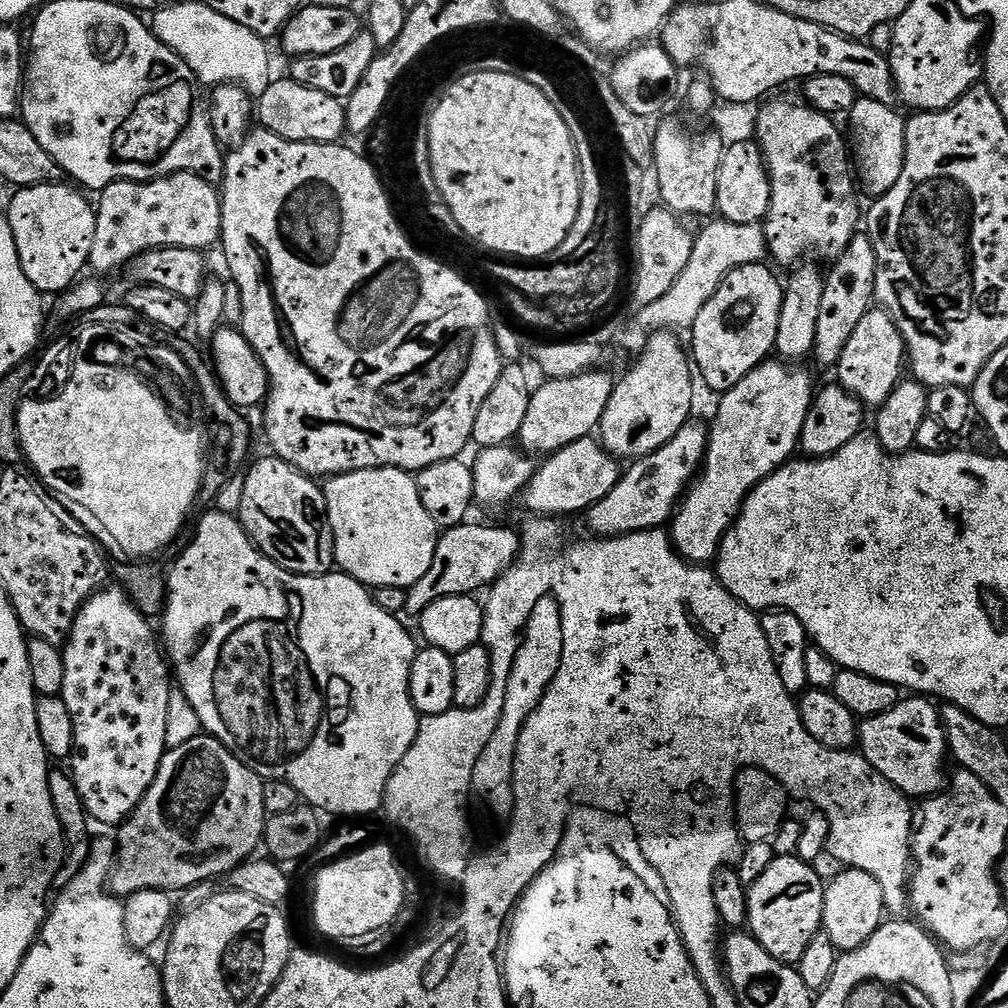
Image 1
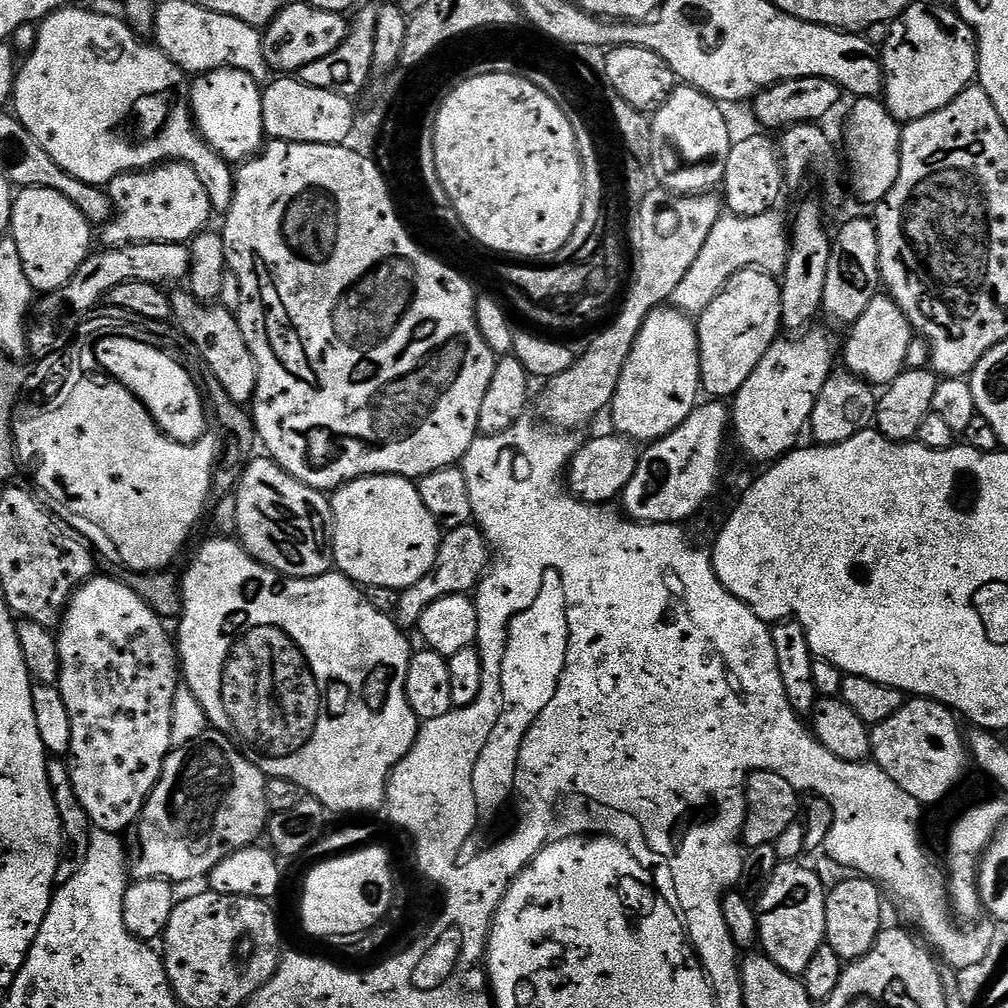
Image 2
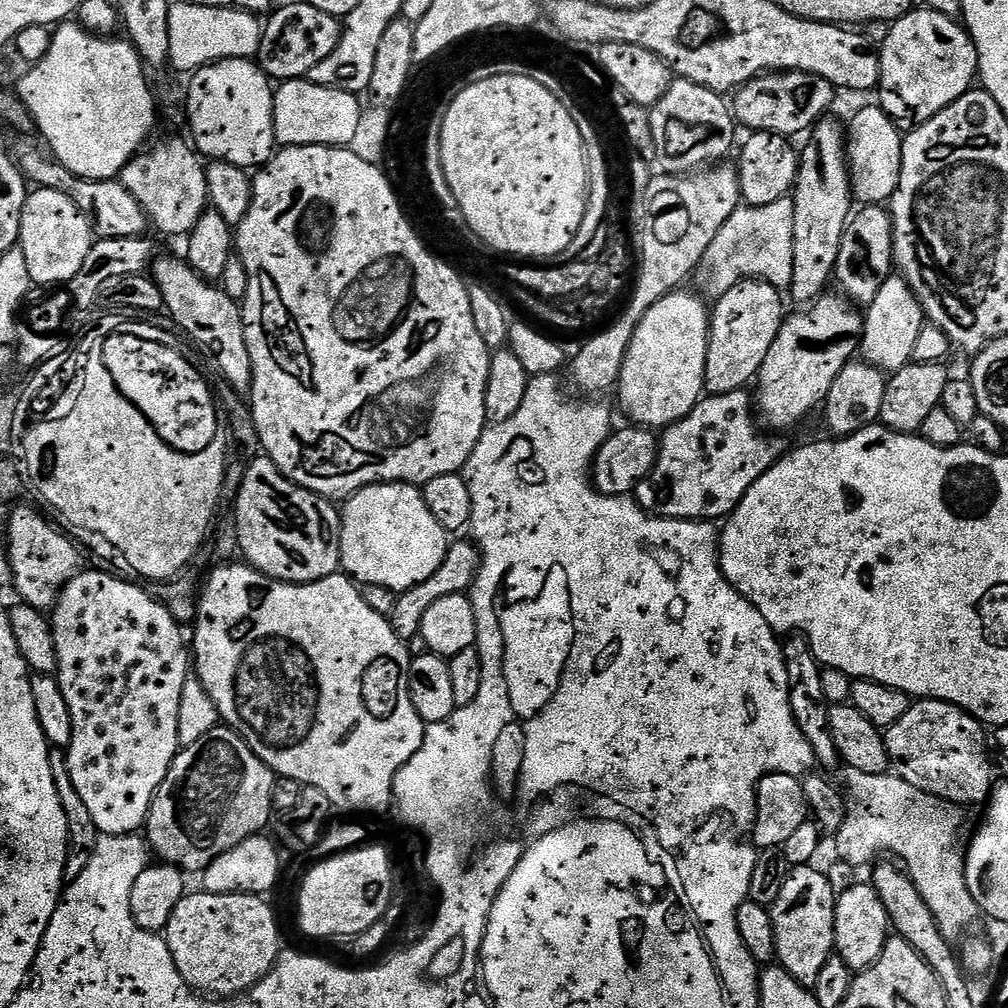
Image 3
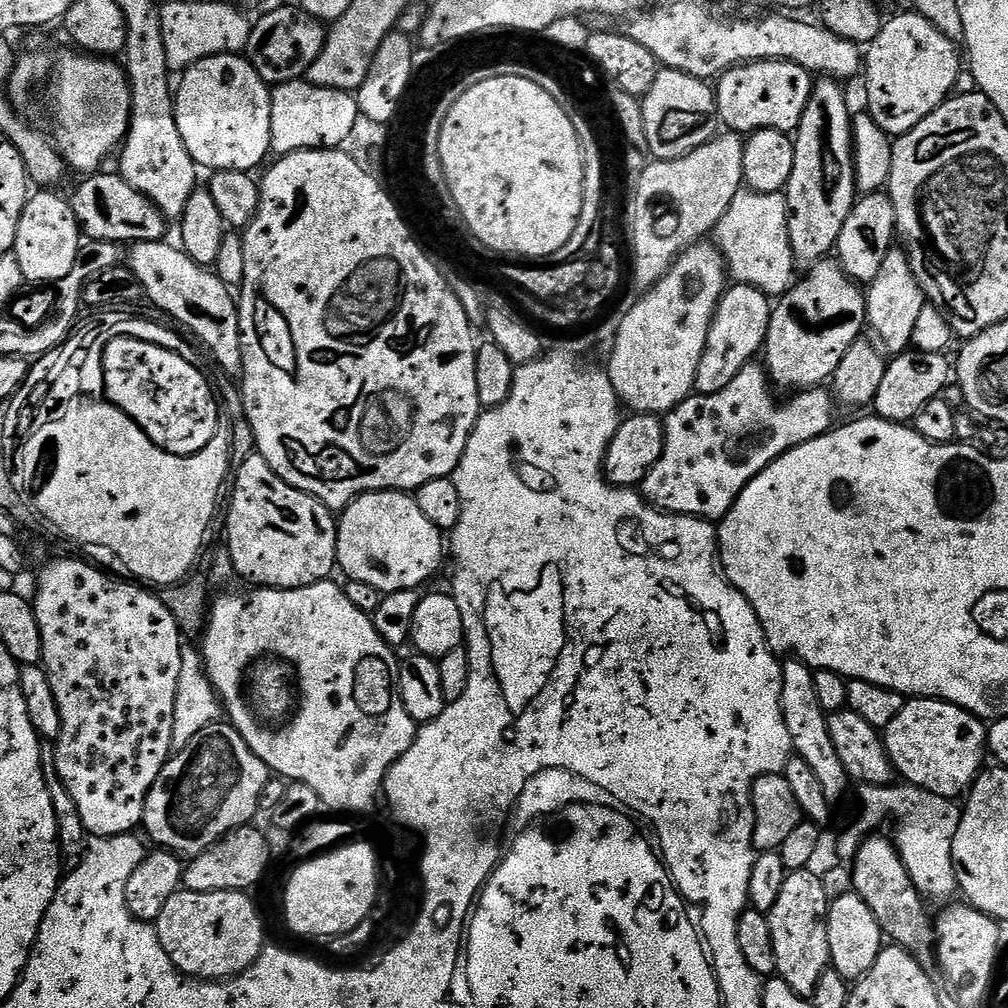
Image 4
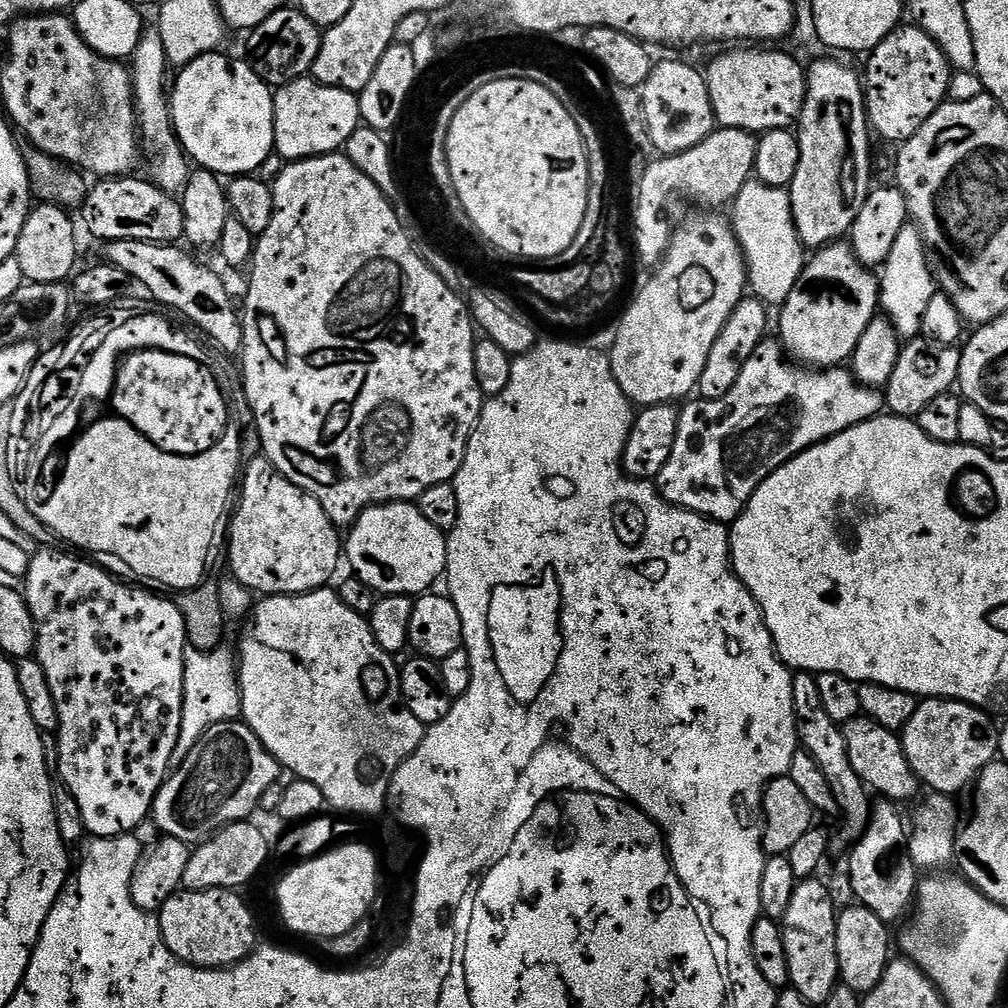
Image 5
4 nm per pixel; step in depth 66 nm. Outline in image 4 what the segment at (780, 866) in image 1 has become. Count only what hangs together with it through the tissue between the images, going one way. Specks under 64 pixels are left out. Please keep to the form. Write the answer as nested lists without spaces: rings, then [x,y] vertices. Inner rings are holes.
[[[812,870],[789,872],[782,886],[782,894],[778,902],[767,913],[770,922],[770,934],[774,938],[774,954],[776,955],[776,971],[779,979],[785,980],[794,990],[794,994],[812,998],[822,974],[829,971],[830,938],[828,937],[828,905],[830,901],[824,881]]]

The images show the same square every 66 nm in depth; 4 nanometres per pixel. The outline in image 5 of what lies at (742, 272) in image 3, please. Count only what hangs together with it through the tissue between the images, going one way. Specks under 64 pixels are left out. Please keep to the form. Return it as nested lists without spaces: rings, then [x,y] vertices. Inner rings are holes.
[[[755,178],[747,180],[730,205],[730,223],[744,252],[744,263],[748,265],[747,287],[751,295],[768,306],[784,304],[806,263],[806,249],[792,213],[791,191],[766,186]]]

